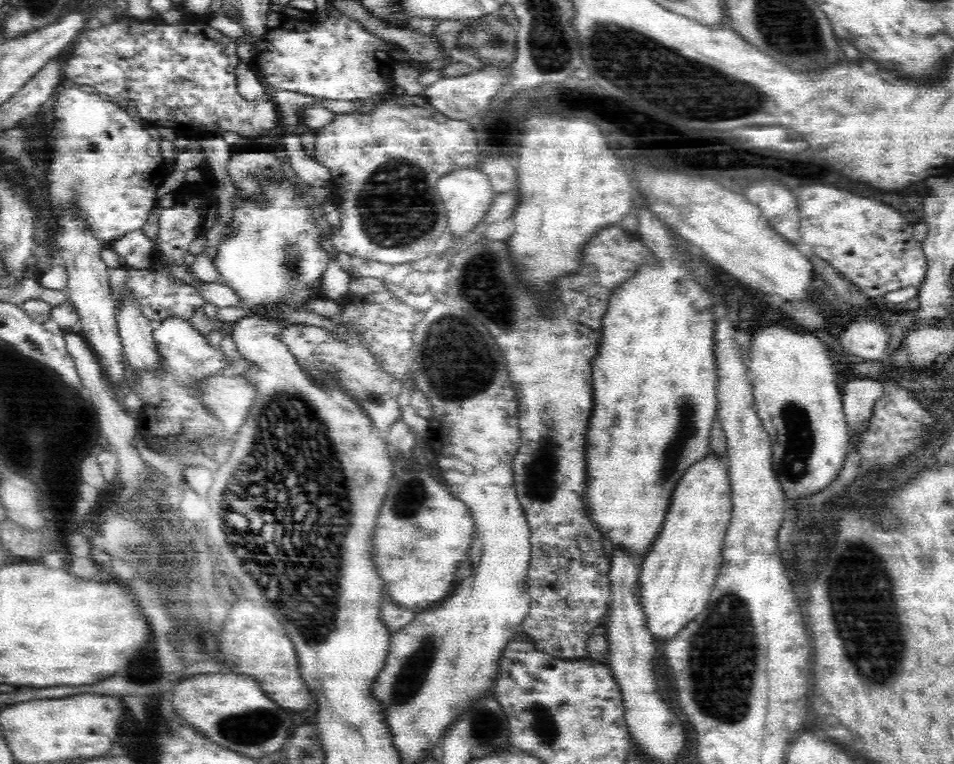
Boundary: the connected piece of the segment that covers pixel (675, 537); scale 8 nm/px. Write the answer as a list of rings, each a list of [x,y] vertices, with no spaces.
[[[708,453],[677,481],[665,520],[641,560],[643,618],[651,640],[674,640],[708,604],[723,562],[722,548],[732,519],[727,461]]]

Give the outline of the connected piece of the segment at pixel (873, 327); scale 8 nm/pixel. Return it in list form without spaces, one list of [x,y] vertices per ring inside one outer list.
[[[859,317],[848,325],[844,336],[840,336],[840,346],[856,354],[859,360],[881,360],[888,348],[890,333],[882,328],[879,322]]]

